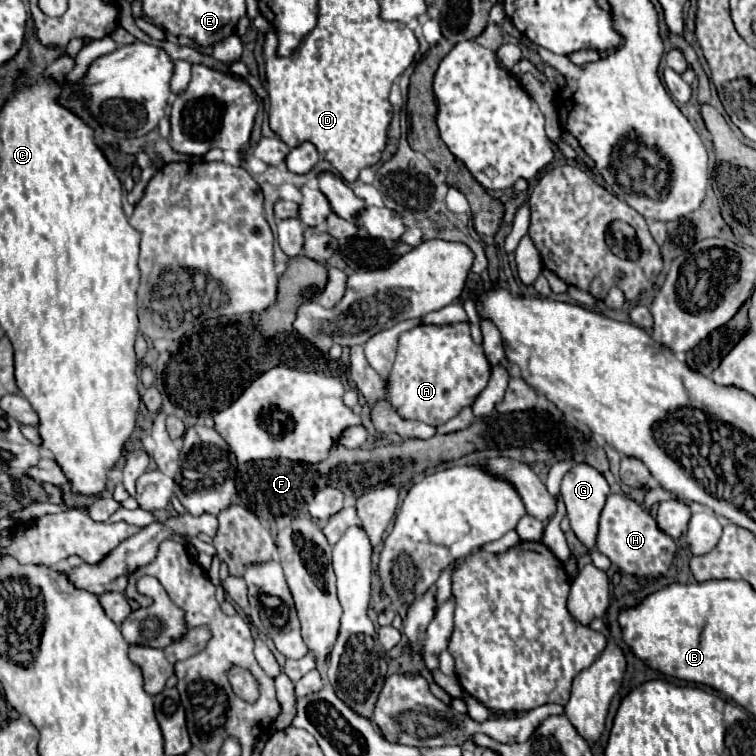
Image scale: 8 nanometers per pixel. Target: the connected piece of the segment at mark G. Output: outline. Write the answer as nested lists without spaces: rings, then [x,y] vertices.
[[[575,464],[565,476],[563,476],[563,482],[561,482],[561,496],[563,496],[563,502],[567,506],[567,516],[569,516],[569,522],[571,522],[571,528],[573,532],[577,534],[577,538],[585,544],[585,548],[589,550],[589,556],[593,560],[593,564],[607,572],[611,568],[611,560],[603,554],[597,552],[595,548],[595,538],[597,538],[597,524],[599,524],[599,514],[605,506],[605,498],[609,494],[609,484],[607,480],[603,478],[601,472],[597,472],[593,466],[589,464]]]

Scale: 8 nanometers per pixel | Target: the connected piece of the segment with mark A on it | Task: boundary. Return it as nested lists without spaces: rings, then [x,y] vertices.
[[[421,324],[399,338],[397,358],[393,372],[387,382],[383,382],[363,356],[363,346],[351,348],[349,364],[351,380],[357,384],[359,392],[373,406],[379,398],[389,394],[395,410],[403,418],[421,420],[431,426],[441,426],[453,416],[457,416],[465,406],[471,406],[481,390],[489,382],[491,366],[485,358],[483,346],[475,344],[469,334],[469,324],[445,324],[427,326]]]

